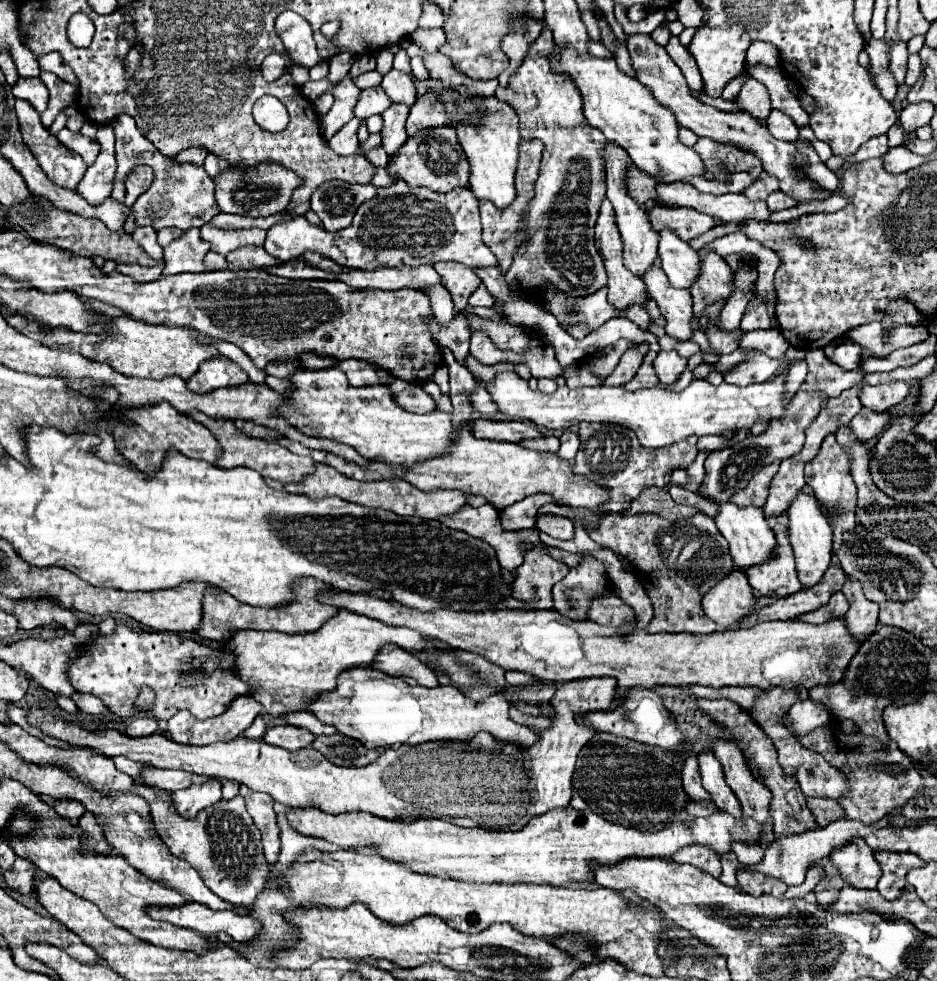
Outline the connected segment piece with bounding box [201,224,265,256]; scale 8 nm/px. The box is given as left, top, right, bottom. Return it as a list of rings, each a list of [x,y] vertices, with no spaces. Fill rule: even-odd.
[[[205,224],[201,228],[201,238],[205,242],[211,244],[211,250],[227,256],[229,252],[241,248],[241,246],[263,246],[265,242],[265,232],[259,228],[249,228],[249,230],[219,230],[219,228],[211,228],[209,224]]]

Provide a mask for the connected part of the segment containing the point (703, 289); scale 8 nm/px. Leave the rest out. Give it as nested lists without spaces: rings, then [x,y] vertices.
[[[703,246],[699,252],[701,262],[699,262],[699,274],[695,284],[689,288],[691,296],[693,296],[693,312],[703,316],[703,310],[707,304],[721,300],[721,298],[729,298],[731,290],[731,278],[733,278],[733,270],[725,264],[725,260],[715,254],[713,250],[709,250],[707,246]]]

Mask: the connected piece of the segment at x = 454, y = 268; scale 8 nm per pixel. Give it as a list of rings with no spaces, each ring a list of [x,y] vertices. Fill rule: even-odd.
[[[437,262],[433,264],[433,268],[437,270],[437,274],[441,274],[445,288],[451,292],[455,312],[463,312],[463,308],[467,306],[467,298],[463,294],[469,294],[468,291],[476,289],[482,283],[480,278],[459,262]]]

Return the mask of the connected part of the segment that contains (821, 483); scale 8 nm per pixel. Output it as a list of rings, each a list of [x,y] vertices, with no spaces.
[[[833,434],[823,440],[819,454],[805,466],[805,482],[807,482],[807,486],[813,488],[817,502],[825,508],[833,508],[833,512],[829,514],[829,522],[833,526],[833,554],[843,544],[843,540],[841,540],[843,532],[851,532],[855,528],[853,512],[855,512],[855,504],[857,504],[857,486],[853,484],[853,478],[849,476],[845,466],[849,466],[849,456],[835,442]]]

